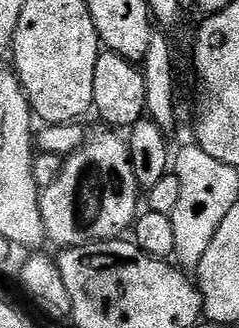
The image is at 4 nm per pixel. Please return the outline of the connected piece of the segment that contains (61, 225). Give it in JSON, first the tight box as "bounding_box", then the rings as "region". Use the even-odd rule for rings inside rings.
{"bounding_box":[39,132,141,248],"region":[[[107,132],[111,134],[95,134],[92,133],[90,137],[88,137],[87,142],[84,146],[79,149],[77,152],[73,152],[72,154],[66,155],[63,158],[63,167],[61,168],[61,172],[57,176],[57,180],[53,180],[53,184],[49,184],[42,191],[39,207],[41,208],[41,214],[43,216],[43,223],[45,224],[45,230],[47,232],[48,239],[53,243],[56,242],[59,245],[59,248],[70,248],[73,246],[87,246],[91,242],[114,242],[116,240],[122,239],[124,237],[123,234],[132,229],[135,224],[135,219],[137,215],[140,213],[141,207],[139,207],[139,202],[141,206],[141,189],[139,187],[139,183],[137,182],[137,176],[134,175],[133,164],[130,160],[130,152],[128,150],[128,143],[124,141],[122,138],[119,139],[115,132]]]}

